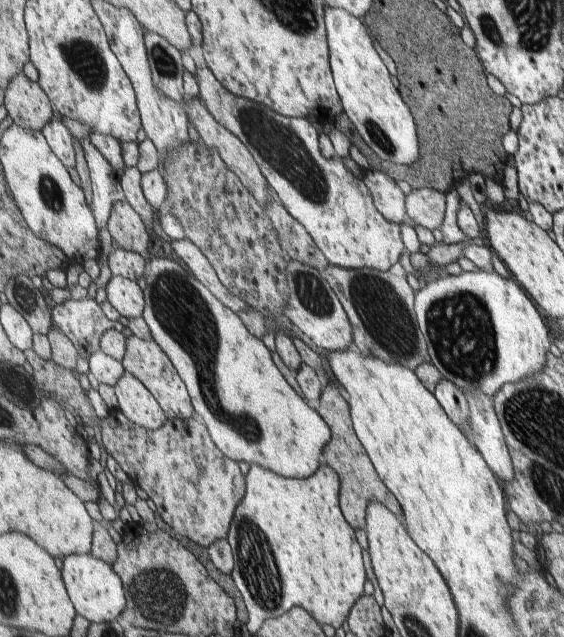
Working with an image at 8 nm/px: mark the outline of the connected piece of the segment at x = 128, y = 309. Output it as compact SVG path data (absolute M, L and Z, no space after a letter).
M113 275L106 285L106 295L119 314L127 319L143 316L145 291L130 278Z

